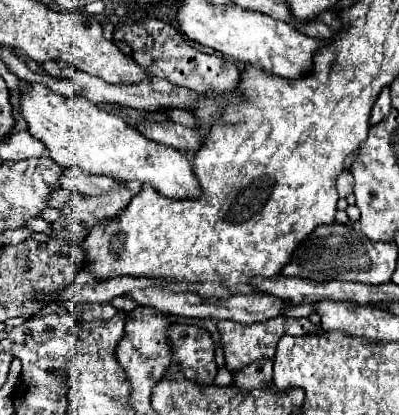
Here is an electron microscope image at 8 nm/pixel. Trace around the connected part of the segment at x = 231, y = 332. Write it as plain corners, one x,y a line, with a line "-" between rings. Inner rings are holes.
285,316
269,318
265,322
253,322
249,326
243,326
243,324
231,322
231,320
219,320
215,326
221,334
221,344
225,348
225,364
227,364
229,370
241,370
243,366
247,366
247,364
251,364
259,358
273,358
275,344
279,342
279,338
283,334
305,336
305,334
319,332
319,326
311,324
309,318
285,318

